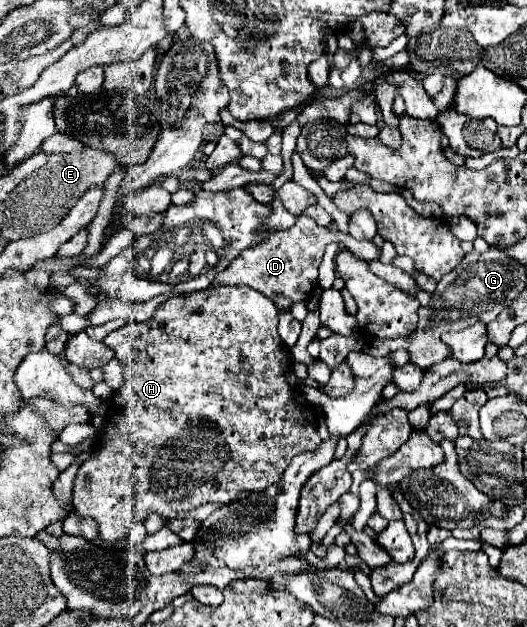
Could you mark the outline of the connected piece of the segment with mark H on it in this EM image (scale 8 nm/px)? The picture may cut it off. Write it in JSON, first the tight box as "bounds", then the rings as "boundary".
{"bounds":[74,288,320,542],"boundary":[[[218,288],[216,292],[204,290],[188,296],[174,296],[174,300],[166,300],[164,304],[160,304],[152,320],[126,322],[118,330],[110,332],[104,338],[104,344],[114,350],[118,362],[124,368],[124,386],[110,400],[112,414],[106,416],[106,428],[102,430],[104,440],[98,440],[94,456],[80,466],[74,480],[74,512],[96,520],[100,528],[100,538],[104,542],[124,540],[130,528],[138,522],[144,522],[146,516],[152,512],[164,518],[176,518],[180,512],[194,510],[202,504],[228,504],[236,500],[242,492],[264,490],[282,478],[282,472],[296,454],[320,446],[320,436],[316,430],[316,410],[286,378],[286,372],[290,372],[290,364],[294,364],[294,358],[278,334],[276,306],[262,292],[256,292],[252,288]]]}

